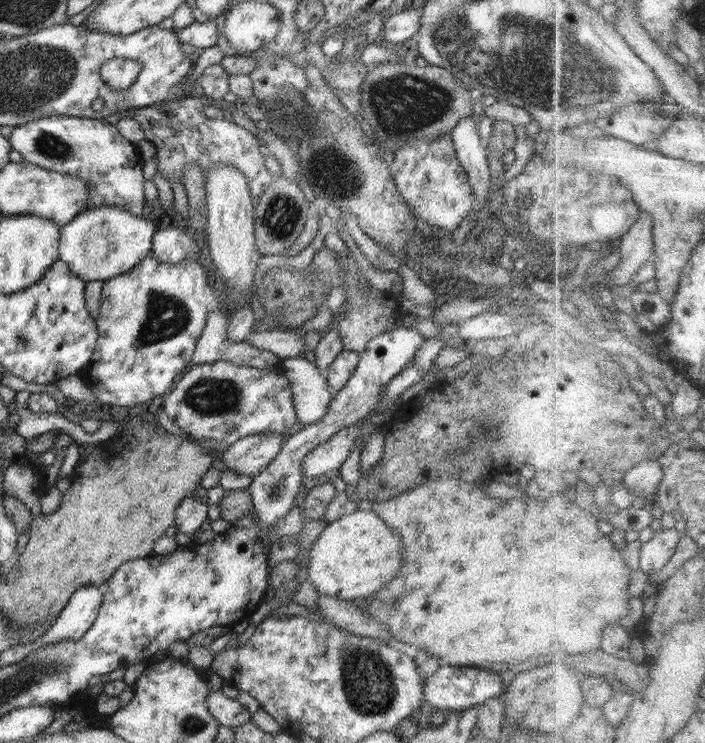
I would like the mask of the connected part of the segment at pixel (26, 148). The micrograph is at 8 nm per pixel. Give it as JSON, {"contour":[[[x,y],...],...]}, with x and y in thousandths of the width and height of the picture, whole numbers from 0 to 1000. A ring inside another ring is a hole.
{"contour":[[[81,156],[57,159],[45,166],[40,164],[17,175],[11,186],[16,198],[31,209],[34,218],[65,226],[91,236],[102,236],[122,241],[128,246],[128,264],[122,280],[143,277],[166,277],[191,289],[203,289],[207,271],[204,260],[204,236],[201,231],[204,213],[199,211],[193,194],[170,182],[170,175],[149,160],[102,159]]]}

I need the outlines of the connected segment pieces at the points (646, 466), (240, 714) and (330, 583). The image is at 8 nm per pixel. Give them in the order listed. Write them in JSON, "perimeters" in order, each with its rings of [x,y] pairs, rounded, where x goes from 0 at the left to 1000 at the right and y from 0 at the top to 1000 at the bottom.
{"perimeters":[[[[913,619],[882,641],[887,651],[902,669],[911,669],[922,676],[942,647],[943,634],[936,620]]],[[[312,929],[301,930],[292,938],[292,948],[312,976],[333,978],[357,966],[357,961],[336,941],[323,939]]],[[[521,682],[492,690],[457,713],[440,738],[437,778],[452,801],[499,810],[548,789],[570,764],[570,724]]]]}

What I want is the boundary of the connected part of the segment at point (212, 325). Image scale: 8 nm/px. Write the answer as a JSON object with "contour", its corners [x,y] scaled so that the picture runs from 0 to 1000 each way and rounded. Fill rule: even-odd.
{"contour":[[[301,417],[292,425],[292,439],[272,480],[268,495],[278,490],[295,490],[306,486],[323,486],[338,493],[369,495],[369,498],[391,498],[400,486],[389,475],[366,470],[360,464],[323,459],[322,428],[318,417]]]}

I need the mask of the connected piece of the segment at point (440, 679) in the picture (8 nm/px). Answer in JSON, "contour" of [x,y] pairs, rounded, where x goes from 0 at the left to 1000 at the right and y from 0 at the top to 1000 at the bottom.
{"contour":[[[627,892],[610,911],[601,913],[601,943],[634,961],[687,948],[692,941],[712,938],[715,921],[708,904],[672,898],[643,898]]]}

